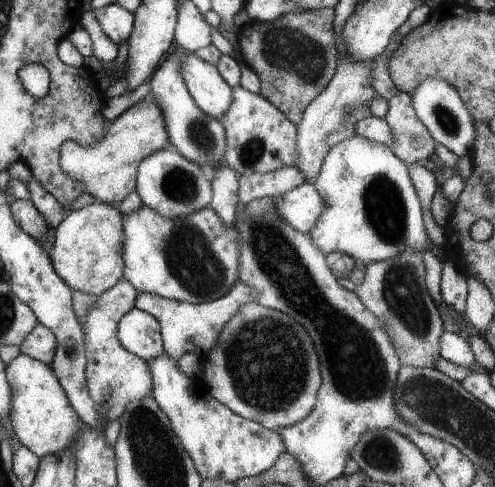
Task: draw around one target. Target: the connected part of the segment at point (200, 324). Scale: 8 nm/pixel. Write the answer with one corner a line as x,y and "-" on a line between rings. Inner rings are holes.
236,281
223,296
219,296
215,300
189,304
167,300
146,292
138,292
132,307
144,313
149,313
157,321
160,328
162,349
172,359
178,360
183,353
190,352
203,360
206,354
205,351
212,346
224,323
233,315
240,304
254,302
255,296
254,290
251,290
242,282

